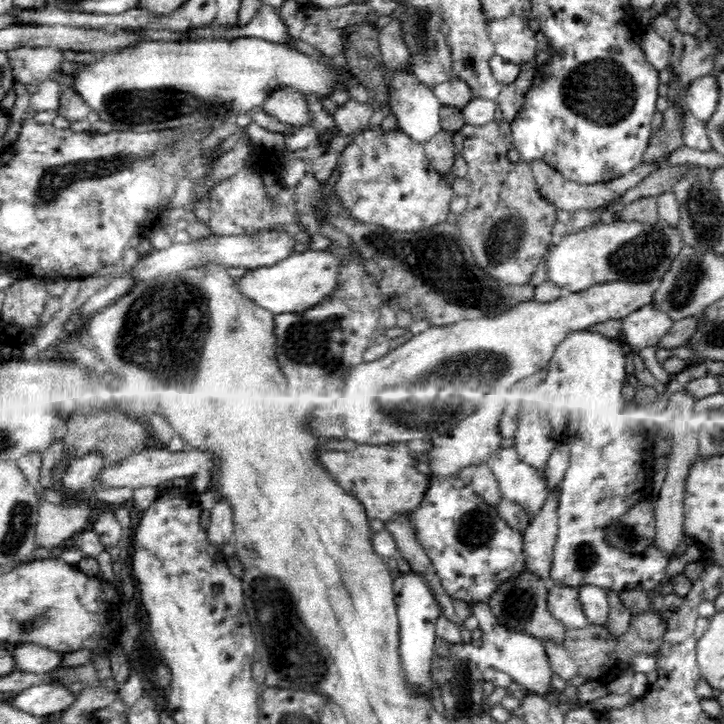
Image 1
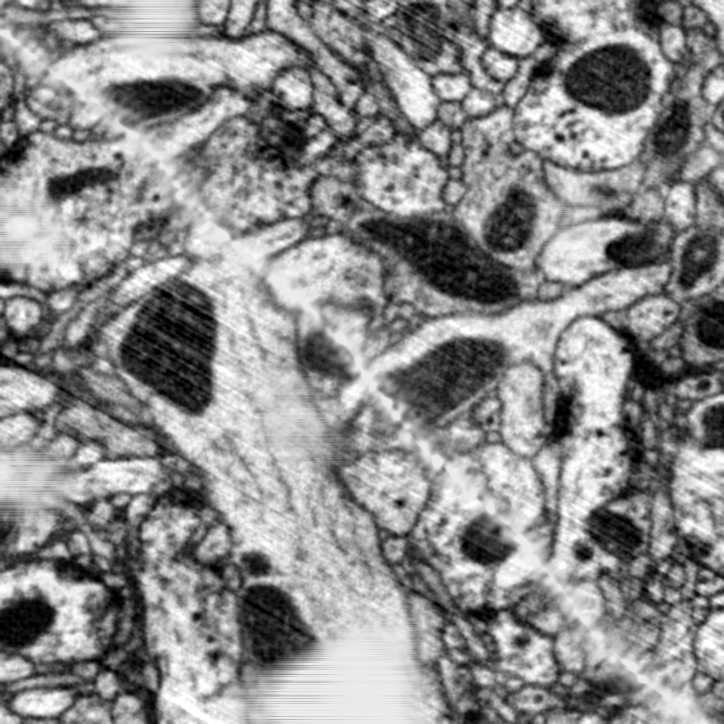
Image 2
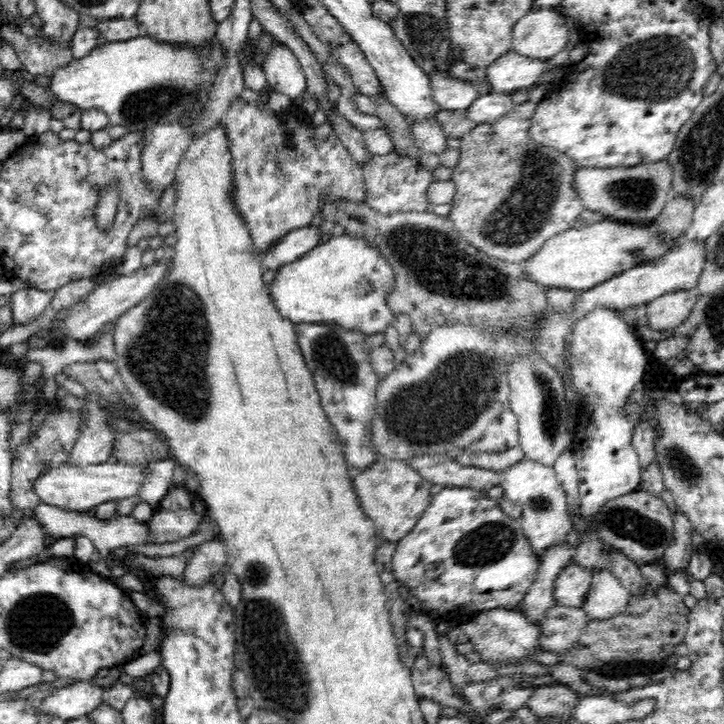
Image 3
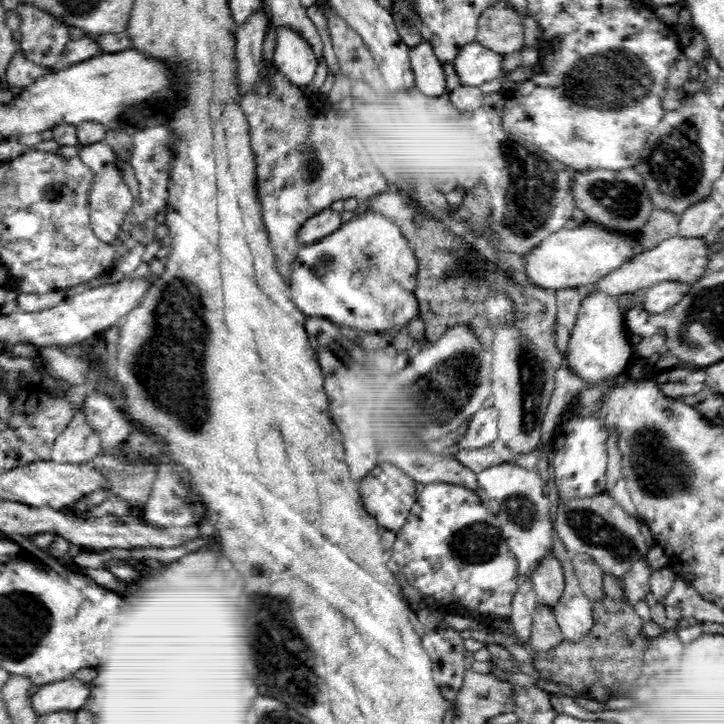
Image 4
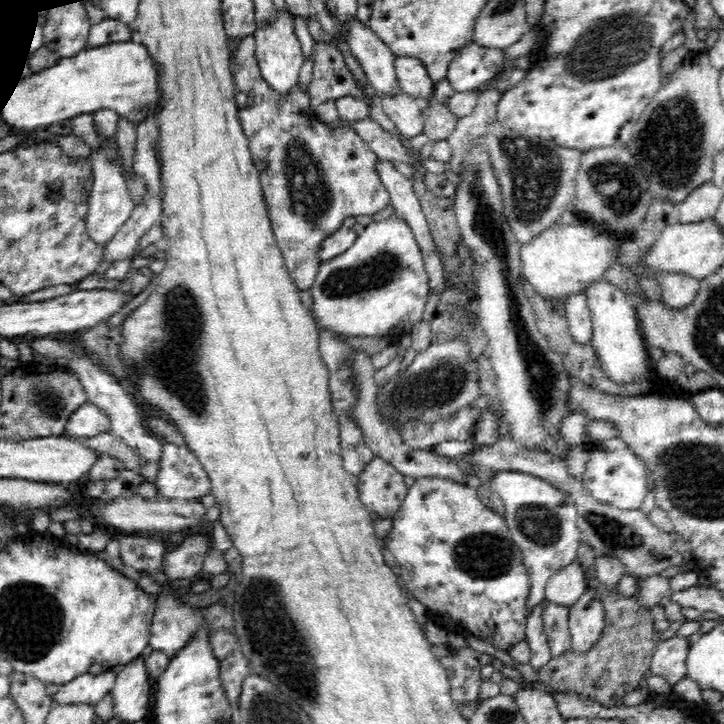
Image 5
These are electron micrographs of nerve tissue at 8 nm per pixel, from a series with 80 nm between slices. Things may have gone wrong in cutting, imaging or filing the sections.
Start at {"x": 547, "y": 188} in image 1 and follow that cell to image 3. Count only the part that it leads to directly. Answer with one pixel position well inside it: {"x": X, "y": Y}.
{"x": 636, "y": 195}

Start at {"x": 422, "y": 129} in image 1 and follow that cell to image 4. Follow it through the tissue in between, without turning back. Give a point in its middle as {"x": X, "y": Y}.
{"x": 377, "y": 30}

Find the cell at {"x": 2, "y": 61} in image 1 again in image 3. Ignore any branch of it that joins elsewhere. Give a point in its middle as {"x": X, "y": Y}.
{"x": 1, "y": 92}

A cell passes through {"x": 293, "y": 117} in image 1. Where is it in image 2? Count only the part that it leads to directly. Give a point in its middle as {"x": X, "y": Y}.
{"x": 294, "y": 89}

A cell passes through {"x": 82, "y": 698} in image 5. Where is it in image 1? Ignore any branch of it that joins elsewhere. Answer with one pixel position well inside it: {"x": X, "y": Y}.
{"x": 42, "y": 700}

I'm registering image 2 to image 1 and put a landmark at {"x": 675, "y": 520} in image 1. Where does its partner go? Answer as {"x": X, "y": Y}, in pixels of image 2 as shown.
{"x": 669, "y": 518}

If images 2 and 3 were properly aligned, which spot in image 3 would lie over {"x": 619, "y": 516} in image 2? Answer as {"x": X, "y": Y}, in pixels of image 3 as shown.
{"x": 636, "y": 514}

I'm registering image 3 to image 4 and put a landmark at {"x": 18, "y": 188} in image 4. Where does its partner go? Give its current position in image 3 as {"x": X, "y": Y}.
{"x": 22, "y": 179}

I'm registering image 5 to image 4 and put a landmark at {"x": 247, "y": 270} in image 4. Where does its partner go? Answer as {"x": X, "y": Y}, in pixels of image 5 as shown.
{"x": 257, "y": 290}

